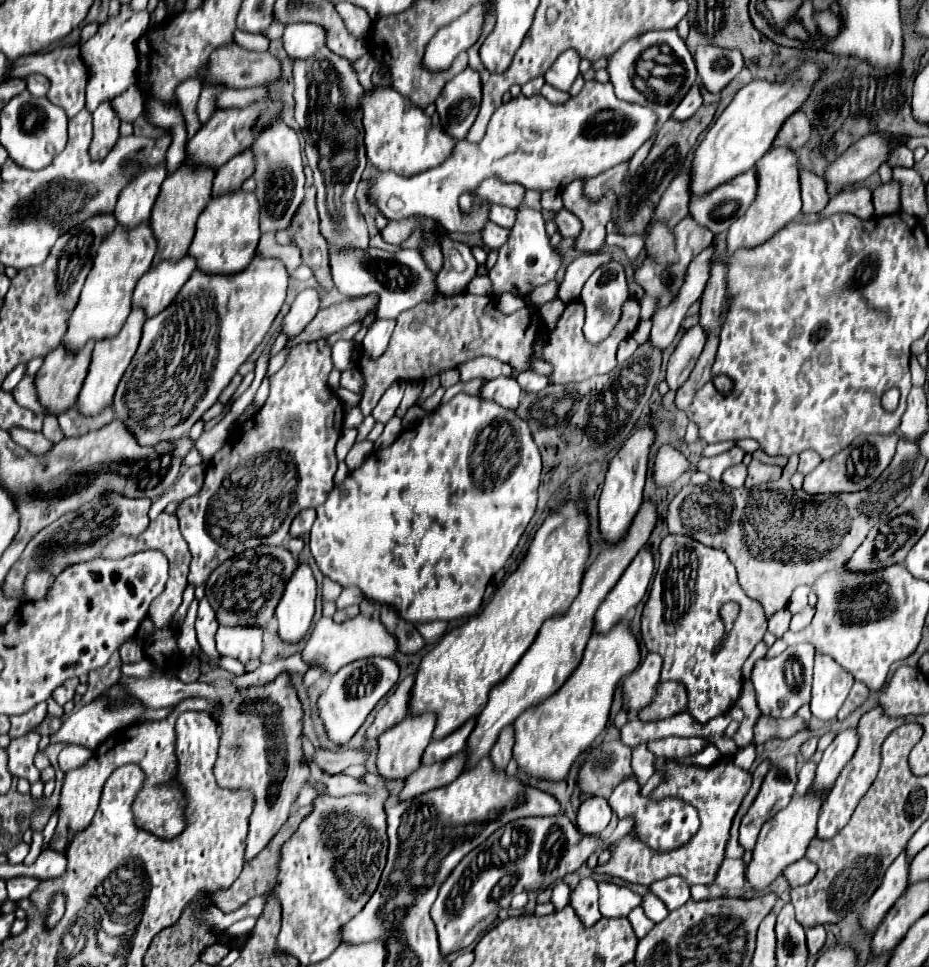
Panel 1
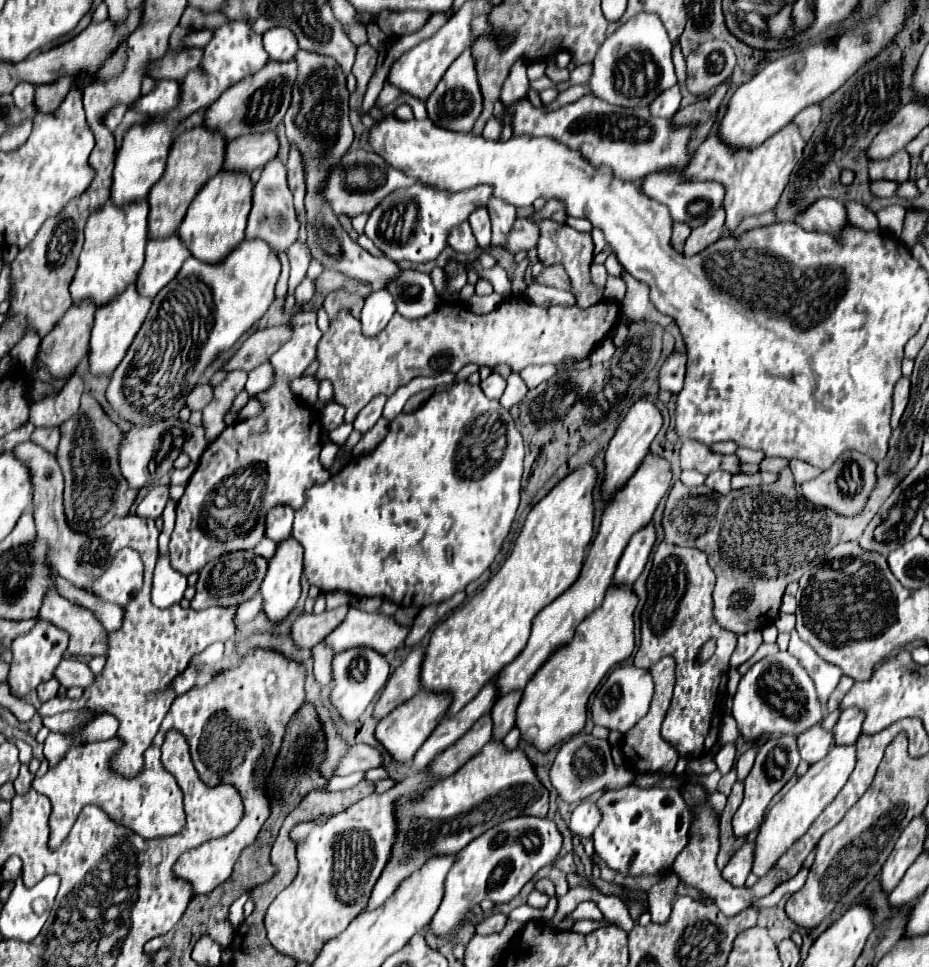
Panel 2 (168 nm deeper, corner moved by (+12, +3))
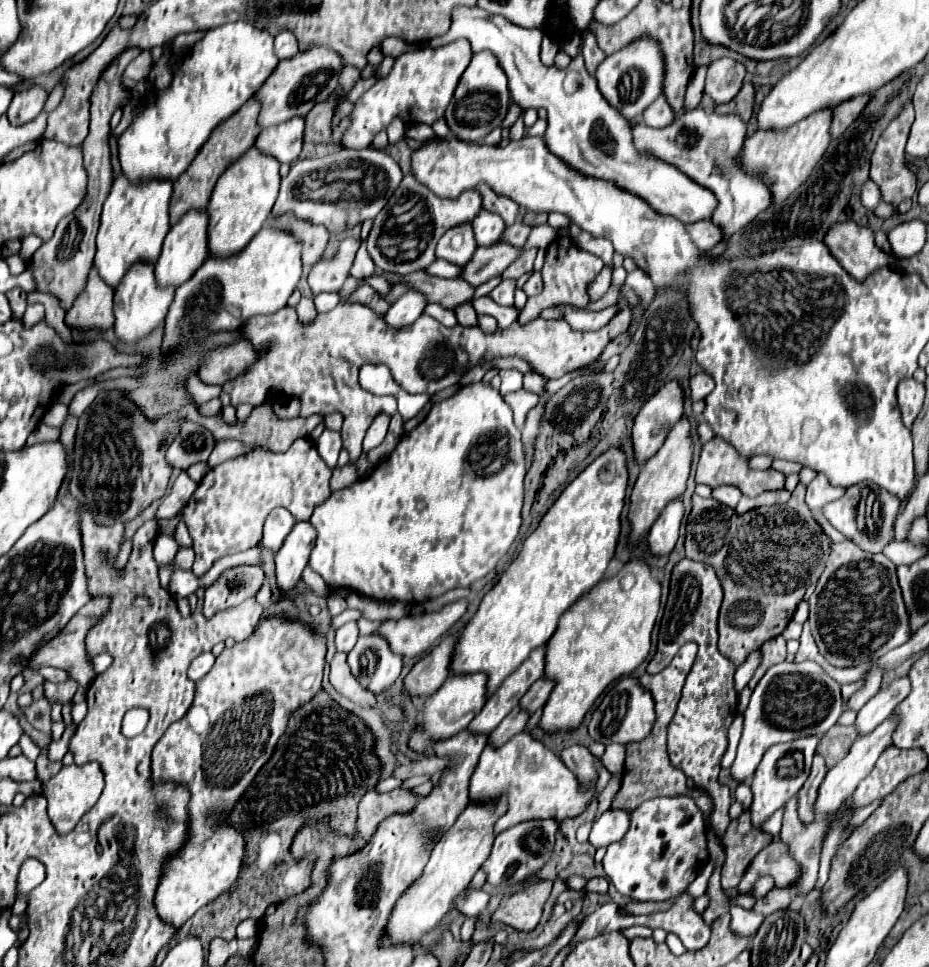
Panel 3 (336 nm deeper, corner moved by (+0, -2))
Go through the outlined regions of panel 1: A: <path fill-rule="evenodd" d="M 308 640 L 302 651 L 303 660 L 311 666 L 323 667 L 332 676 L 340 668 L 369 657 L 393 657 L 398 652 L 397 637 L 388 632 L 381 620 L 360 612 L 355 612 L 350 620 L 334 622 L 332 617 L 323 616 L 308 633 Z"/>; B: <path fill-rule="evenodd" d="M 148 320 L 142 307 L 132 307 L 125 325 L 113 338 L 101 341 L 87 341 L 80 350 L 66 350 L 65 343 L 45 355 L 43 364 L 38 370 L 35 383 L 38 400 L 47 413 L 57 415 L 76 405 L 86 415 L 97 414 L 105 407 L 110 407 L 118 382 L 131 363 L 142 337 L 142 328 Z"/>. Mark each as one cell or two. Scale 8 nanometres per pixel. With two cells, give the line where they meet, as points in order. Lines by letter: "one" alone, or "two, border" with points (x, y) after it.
A: one
B: two, border (96, 341), (93, 344), (90, 362), (78, 393), (76, 404)

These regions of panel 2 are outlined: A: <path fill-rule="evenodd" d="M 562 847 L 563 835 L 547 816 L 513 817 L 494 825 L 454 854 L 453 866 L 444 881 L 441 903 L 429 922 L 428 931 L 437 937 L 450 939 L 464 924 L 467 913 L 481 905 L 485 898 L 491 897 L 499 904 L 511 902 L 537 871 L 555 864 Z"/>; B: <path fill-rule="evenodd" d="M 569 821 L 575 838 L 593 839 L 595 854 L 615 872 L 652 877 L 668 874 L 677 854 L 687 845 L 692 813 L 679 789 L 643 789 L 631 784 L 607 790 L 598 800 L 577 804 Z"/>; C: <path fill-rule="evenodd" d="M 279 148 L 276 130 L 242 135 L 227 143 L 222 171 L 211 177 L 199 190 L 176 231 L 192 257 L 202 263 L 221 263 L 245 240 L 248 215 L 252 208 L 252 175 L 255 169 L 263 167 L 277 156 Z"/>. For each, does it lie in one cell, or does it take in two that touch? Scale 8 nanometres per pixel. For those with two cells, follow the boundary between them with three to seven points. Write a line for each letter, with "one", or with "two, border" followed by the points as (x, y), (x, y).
A: one
B: two, border (596, 802), (600, 819), (592, 832), (592, 836)
C: two, border (222, 171), (246, 172), (251, 175)

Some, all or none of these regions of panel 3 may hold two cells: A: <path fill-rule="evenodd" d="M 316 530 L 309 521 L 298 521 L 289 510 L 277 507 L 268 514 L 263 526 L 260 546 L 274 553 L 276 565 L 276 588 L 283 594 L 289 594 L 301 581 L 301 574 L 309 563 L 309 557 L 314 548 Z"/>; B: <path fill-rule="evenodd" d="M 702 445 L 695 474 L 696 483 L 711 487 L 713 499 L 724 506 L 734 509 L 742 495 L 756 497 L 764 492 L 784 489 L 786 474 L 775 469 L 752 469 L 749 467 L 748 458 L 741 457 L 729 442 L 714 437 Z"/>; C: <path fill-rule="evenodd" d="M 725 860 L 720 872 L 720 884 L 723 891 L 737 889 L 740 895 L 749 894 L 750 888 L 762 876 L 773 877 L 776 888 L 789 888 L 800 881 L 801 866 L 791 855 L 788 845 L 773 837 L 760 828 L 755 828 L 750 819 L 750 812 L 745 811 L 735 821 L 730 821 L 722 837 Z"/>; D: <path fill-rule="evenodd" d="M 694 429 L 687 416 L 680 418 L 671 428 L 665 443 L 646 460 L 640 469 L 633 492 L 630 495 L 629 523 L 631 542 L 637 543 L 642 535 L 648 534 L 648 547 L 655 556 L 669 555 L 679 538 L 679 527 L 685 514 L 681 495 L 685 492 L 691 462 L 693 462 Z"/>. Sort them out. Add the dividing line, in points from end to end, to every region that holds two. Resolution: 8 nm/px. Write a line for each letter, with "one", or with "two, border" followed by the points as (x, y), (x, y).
A: two, border (298, 521), (292, 525), (278, 550), (274, 553)
B: two, border (712, 489), (719, 485), (731, 484), (742, 494)
C: two, border (773, 840), (748, 864), (737, 884), (738, 887)
D: two, border (680, 497), (671, 499), (662, 508), (650, 526), (649, 531)

